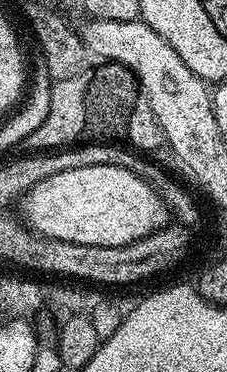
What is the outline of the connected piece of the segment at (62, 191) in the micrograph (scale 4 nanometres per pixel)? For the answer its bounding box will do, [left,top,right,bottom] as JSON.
[21,166,169,247]

